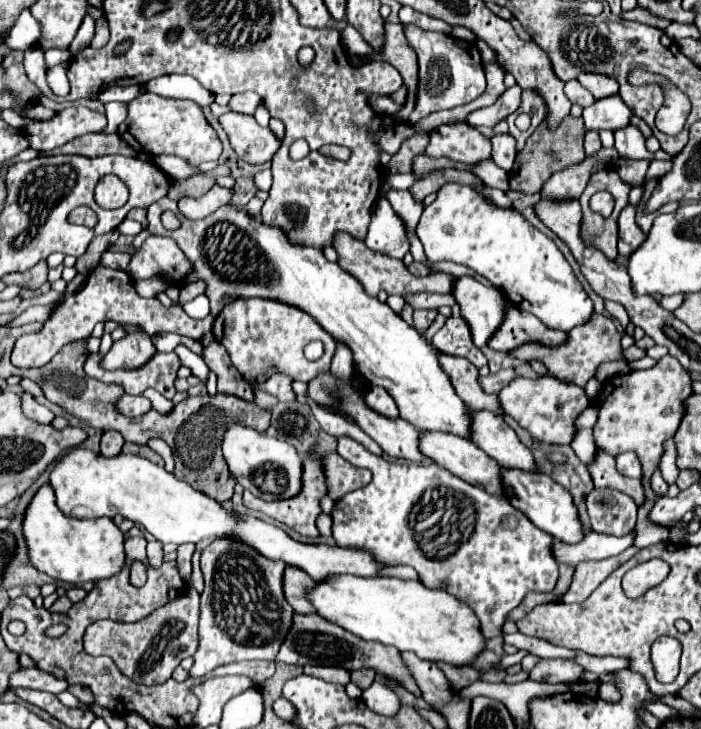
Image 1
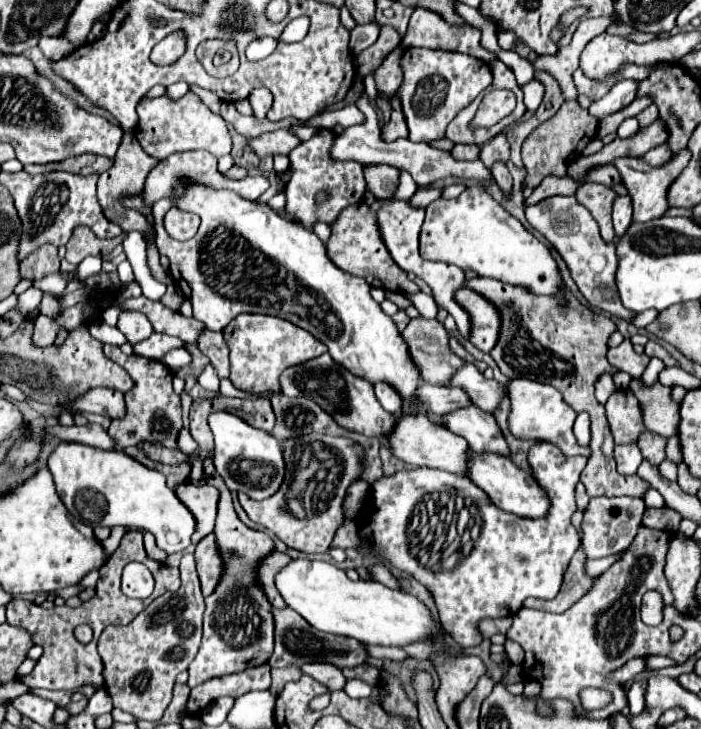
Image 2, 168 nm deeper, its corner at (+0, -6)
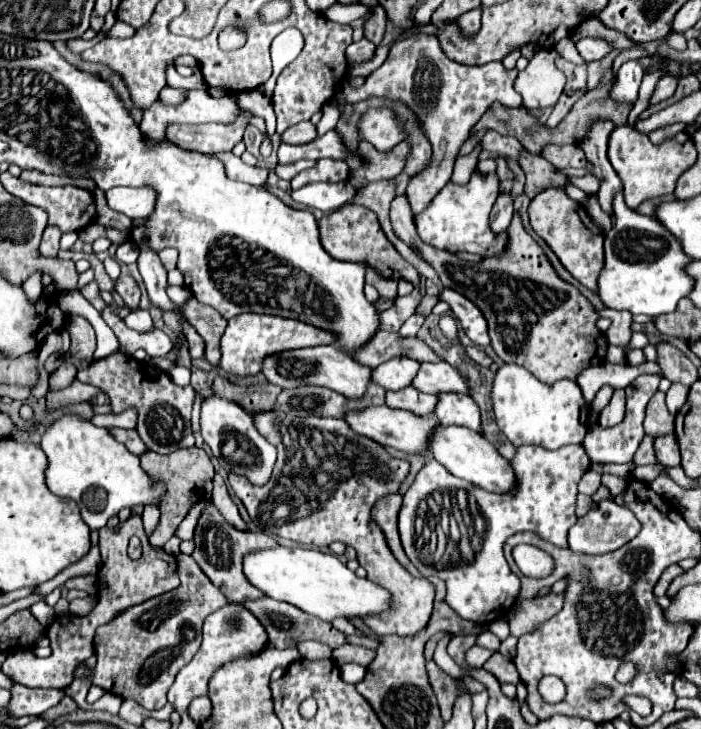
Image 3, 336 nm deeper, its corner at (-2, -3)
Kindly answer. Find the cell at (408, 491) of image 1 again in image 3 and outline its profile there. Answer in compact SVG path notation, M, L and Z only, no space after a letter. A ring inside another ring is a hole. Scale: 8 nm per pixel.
M521 446L511 466L517 479L525 479L515 496L489 494L453 476L443 464L437 464L437 460L429 460L421 472L417 472L399 510L397 526L407 558L423 576L445 580L445 602L461 618L477 624L505 618L521 592L521 580L511 572L503 556L507 536L535 532L543 540L567 548L567 532L577 520L577 486L589 470L591 460L583 446L565 446L559 450Z

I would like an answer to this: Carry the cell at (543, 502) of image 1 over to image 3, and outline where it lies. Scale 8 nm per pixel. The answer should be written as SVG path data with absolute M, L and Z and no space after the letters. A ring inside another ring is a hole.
M439 426L429 444L429 454L437 462L441 462L453 476L463 478L487 492L495 492L495 494L515 494L517 492L517 478L515 478L511 462L505 460L501 454L497 454L497 448L493 448L493 444L485 436L469 428Z

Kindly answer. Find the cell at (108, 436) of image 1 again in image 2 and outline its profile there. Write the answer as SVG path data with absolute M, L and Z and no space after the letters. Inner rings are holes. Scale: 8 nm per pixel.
M105 345L105 357L121 365L133 379L133 389L127 391L127 413L121 419L113 419L109 425L109 435L119 443L117 449L139 443L155 443L167 449L179 449L177 437L183 429L181 421L181 399L171 387L171 371L155 359L145 359L141 355L125 355L119 347Z

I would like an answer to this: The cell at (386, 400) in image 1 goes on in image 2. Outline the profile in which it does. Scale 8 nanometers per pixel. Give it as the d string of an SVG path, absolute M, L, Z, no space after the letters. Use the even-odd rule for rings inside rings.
M383 381L375 383L375 395L385 411L389 413L401 411L401 395L389 383L383 383Z

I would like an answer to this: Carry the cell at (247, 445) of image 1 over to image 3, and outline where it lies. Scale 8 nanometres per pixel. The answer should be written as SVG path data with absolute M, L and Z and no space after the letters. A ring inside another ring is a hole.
M209 396L203 400L201 406L201 434L205 438L205 442L211 446L213 456L219 460L219 464L233 474L245 476L247 480L251 480L253 486L265 486L273 466L275 466L275 458L277 458L277 450L273 448L273 444L269 444L255 428L253 424L253 416L249 412L245 412L239 404L217 398L217 396ZM235 442L237 448L231 454L223 454L223 446Z

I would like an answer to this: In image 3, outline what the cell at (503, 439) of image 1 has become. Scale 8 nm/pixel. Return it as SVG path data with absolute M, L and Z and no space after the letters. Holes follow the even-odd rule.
M443 392L439 394L439 402L435 408L435 416L441 424L457 424L465 428L473 428L475 432L483 434L481 428L481 410L471 396Z

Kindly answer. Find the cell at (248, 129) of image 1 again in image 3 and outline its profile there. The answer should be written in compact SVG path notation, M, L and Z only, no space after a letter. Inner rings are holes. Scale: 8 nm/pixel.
M301 122L301 124L287 128L281 134L281 142L285 142L285 144L307 144L307 142L315 140L315 136L317 136L315 126L311 122Z

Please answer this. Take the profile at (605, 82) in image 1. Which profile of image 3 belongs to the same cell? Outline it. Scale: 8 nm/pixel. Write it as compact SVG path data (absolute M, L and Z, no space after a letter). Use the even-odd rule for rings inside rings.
M581 38L577 40L577 50L587 62L597 62L605 58L613 50L613 46L603 38Z

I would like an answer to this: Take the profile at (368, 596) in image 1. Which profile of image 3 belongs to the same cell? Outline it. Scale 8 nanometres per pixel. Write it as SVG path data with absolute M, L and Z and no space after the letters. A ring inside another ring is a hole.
M277 546L273 550L251 552L245 556L243 570L249 582L263 590L265 596L293 604L325 622L333 622L335 618L363 620L371 614L381 614L383 610L391 608L389 590L369 582L367 578L357 578L355 572L341 564L337 556L319 550Z

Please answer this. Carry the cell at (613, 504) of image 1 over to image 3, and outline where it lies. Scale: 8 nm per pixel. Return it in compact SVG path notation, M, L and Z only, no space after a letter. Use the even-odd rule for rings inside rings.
M609 496L601 500L597 506L593 506L585 516L577 518L577 524L569 530L569 548L587 556L599 556L625 546L639 534L639 530L641 524L633 516L633 512L629 512L629 508L621 508L621 504L617 504L613 496Z

